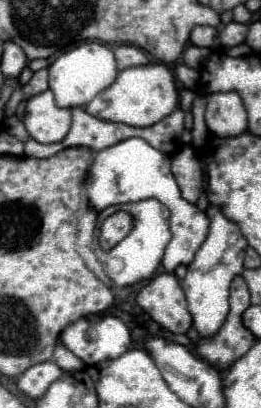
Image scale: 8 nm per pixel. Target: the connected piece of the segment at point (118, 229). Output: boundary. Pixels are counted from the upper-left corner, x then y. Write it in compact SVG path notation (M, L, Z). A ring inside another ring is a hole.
M117 212L109 216L101 226L101 248L109 250L117 242L121 242L133 228L133 218L127 212Z

